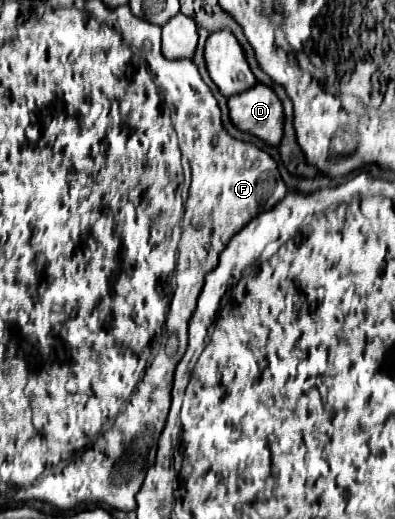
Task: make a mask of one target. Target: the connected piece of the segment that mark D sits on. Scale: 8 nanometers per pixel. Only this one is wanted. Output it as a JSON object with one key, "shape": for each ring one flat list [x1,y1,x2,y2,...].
{"shape":[[257,84,229,98,229,116,239,130,277,146,283,138,283,106,271,86]]}

